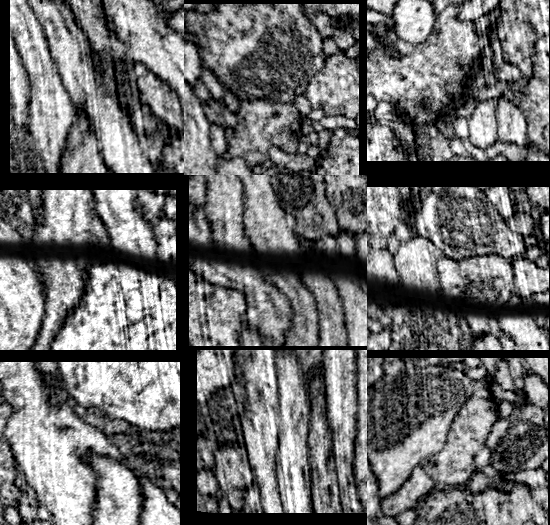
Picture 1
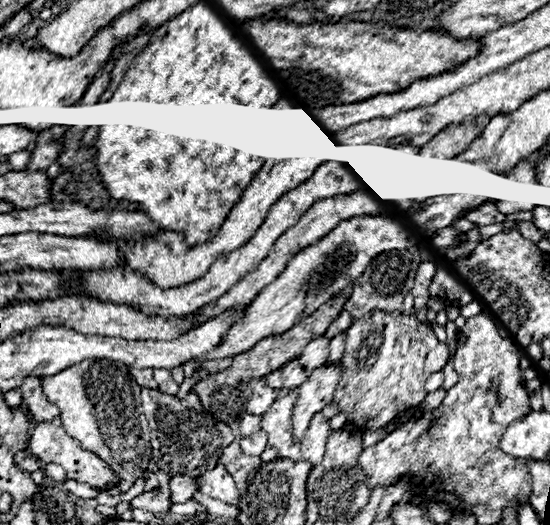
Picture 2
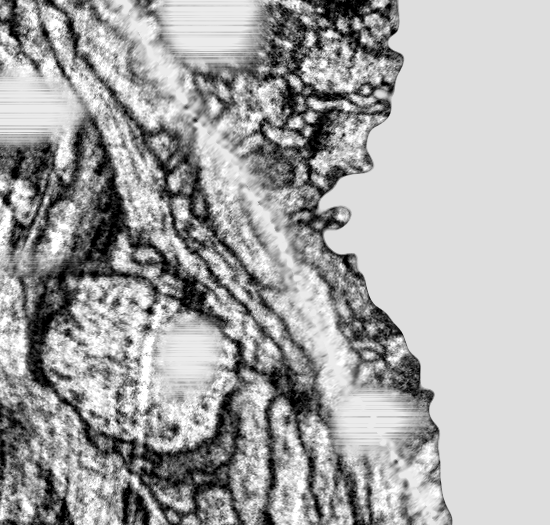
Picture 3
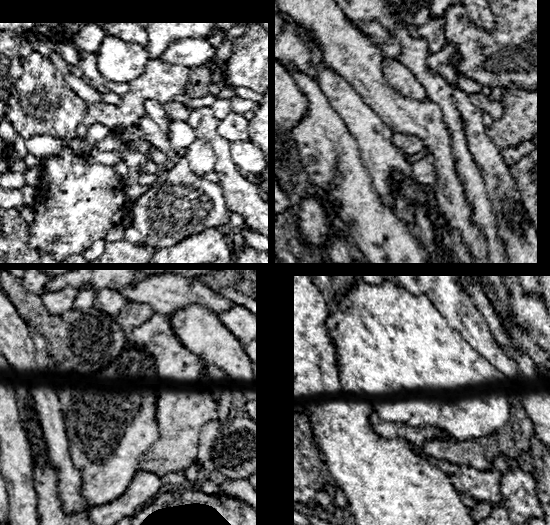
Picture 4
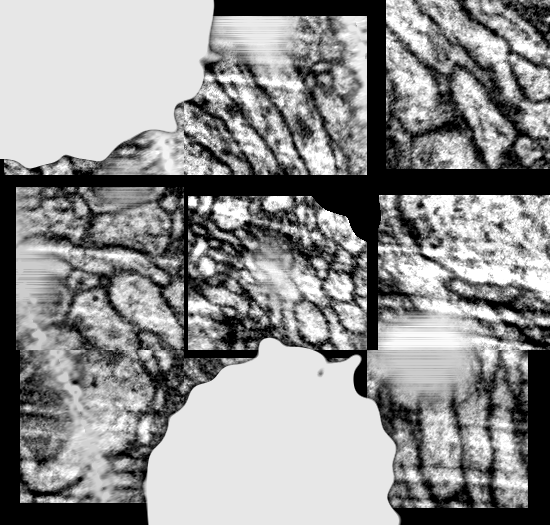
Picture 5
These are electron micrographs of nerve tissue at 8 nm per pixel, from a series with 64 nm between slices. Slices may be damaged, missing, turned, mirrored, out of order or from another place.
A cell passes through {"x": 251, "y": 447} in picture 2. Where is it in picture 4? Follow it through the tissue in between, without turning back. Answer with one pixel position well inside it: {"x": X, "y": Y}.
{"x": 108, "y": 301}

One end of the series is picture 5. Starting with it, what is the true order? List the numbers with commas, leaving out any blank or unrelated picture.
5, 4, 3, 1, 2

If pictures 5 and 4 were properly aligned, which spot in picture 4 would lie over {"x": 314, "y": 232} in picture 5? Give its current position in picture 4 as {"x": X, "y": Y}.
{"x": 223, "y": 78}

